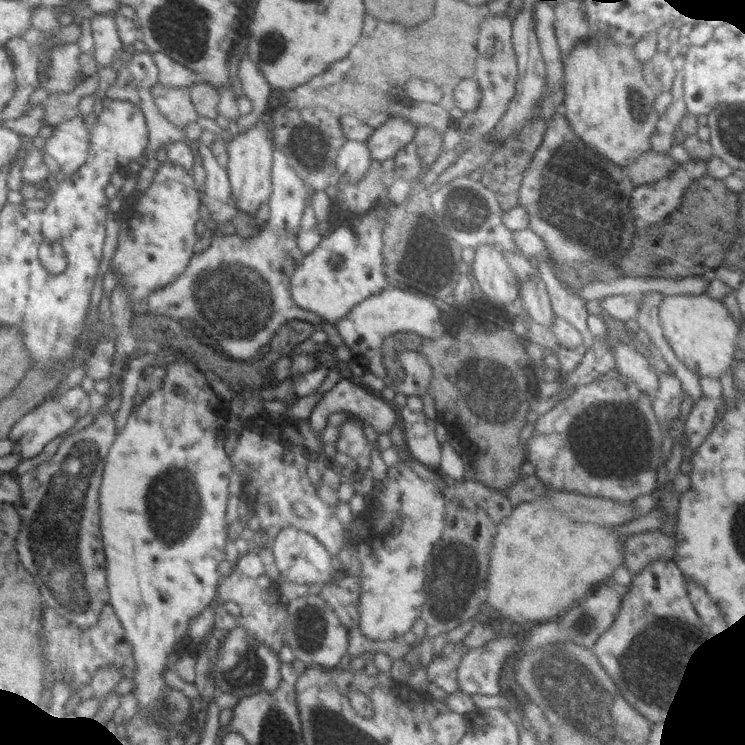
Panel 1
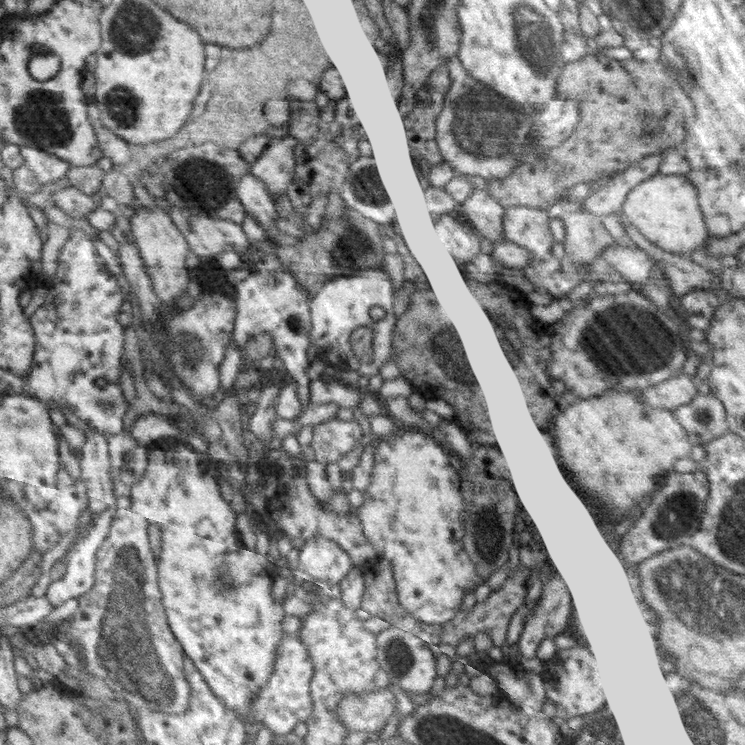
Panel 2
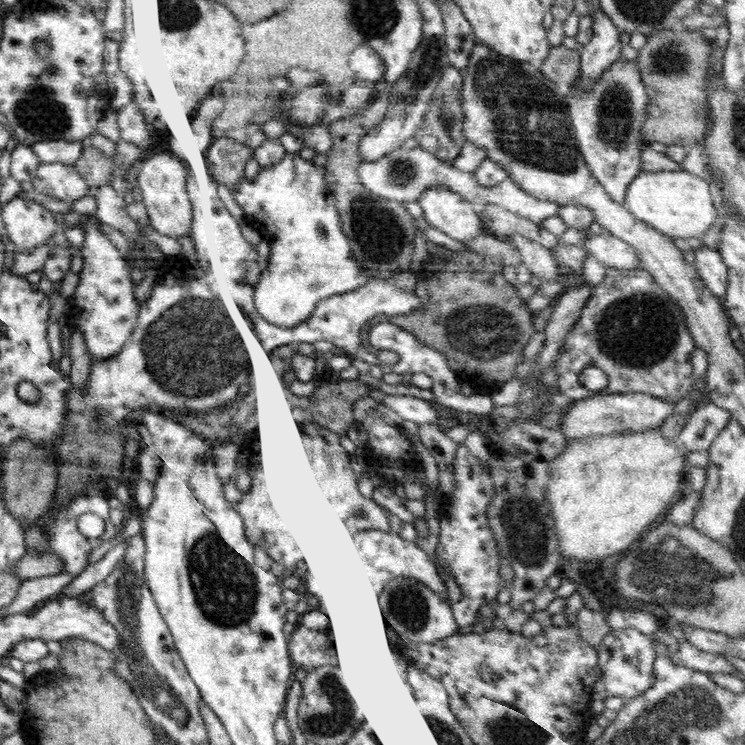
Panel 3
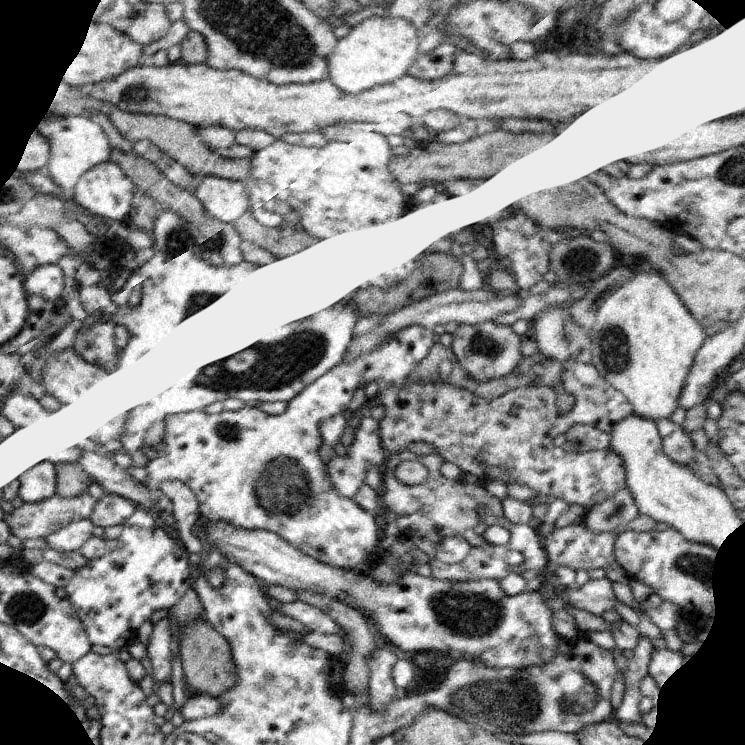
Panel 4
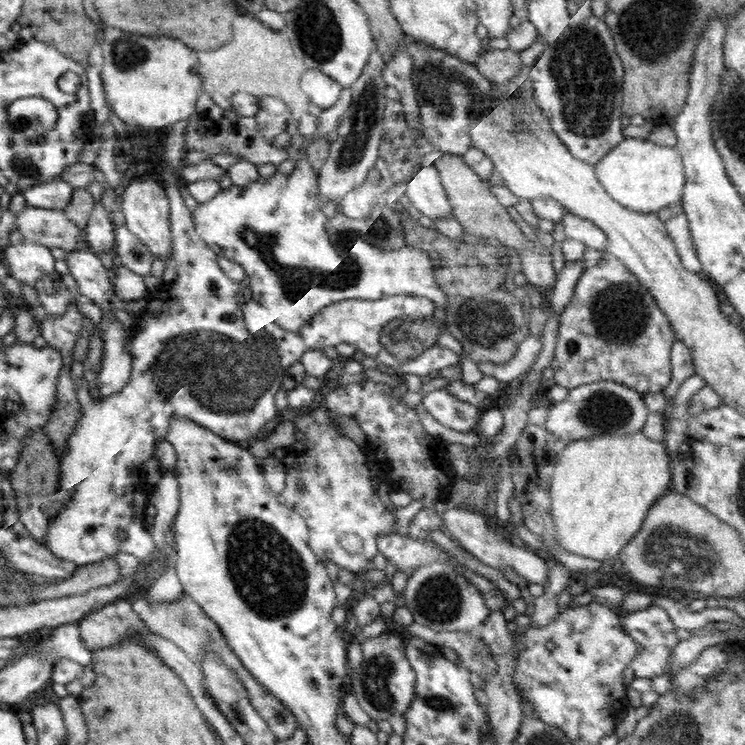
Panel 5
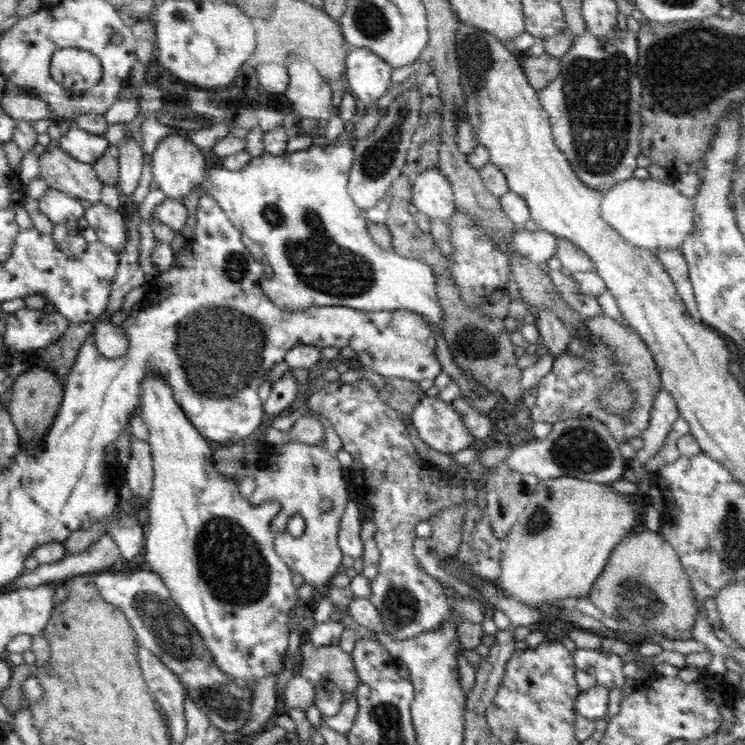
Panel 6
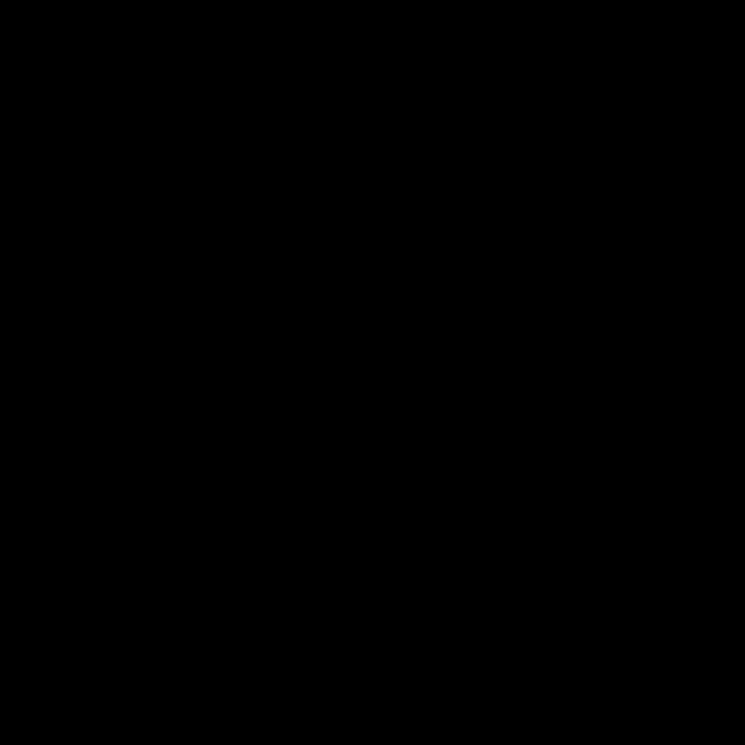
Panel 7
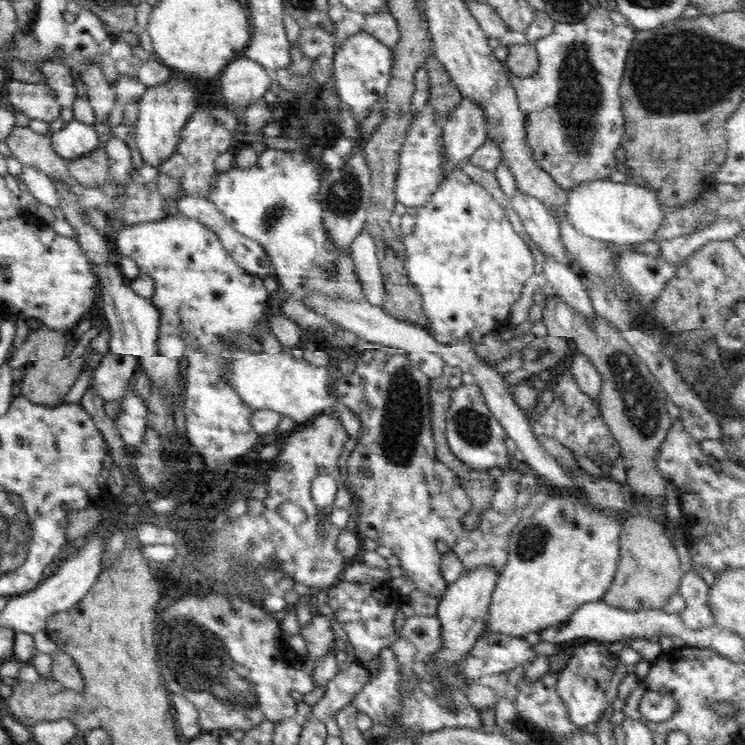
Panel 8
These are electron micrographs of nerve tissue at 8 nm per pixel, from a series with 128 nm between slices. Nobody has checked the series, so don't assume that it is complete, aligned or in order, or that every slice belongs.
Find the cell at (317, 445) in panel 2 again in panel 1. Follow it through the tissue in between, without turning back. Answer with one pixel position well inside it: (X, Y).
(351, 442)

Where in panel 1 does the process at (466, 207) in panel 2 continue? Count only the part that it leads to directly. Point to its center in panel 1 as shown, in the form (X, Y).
(533, 294)

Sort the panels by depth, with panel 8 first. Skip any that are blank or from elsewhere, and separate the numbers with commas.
8, 4, 6, 5, 3, 1, 2

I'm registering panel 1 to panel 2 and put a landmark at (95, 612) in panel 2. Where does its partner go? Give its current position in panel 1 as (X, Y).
(34, 487)

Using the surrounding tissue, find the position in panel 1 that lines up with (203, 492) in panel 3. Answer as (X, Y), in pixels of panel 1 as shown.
(203, 438)

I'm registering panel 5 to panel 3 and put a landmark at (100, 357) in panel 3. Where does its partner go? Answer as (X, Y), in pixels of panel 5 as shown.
(116, 399)

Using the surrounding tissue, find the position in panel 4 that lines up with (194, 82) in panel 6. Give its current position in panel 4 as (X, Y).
(11, 341)

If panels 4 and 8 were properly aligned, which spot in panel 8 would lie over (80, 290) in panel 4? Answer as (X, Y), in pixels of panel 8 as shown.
(263, 111)

